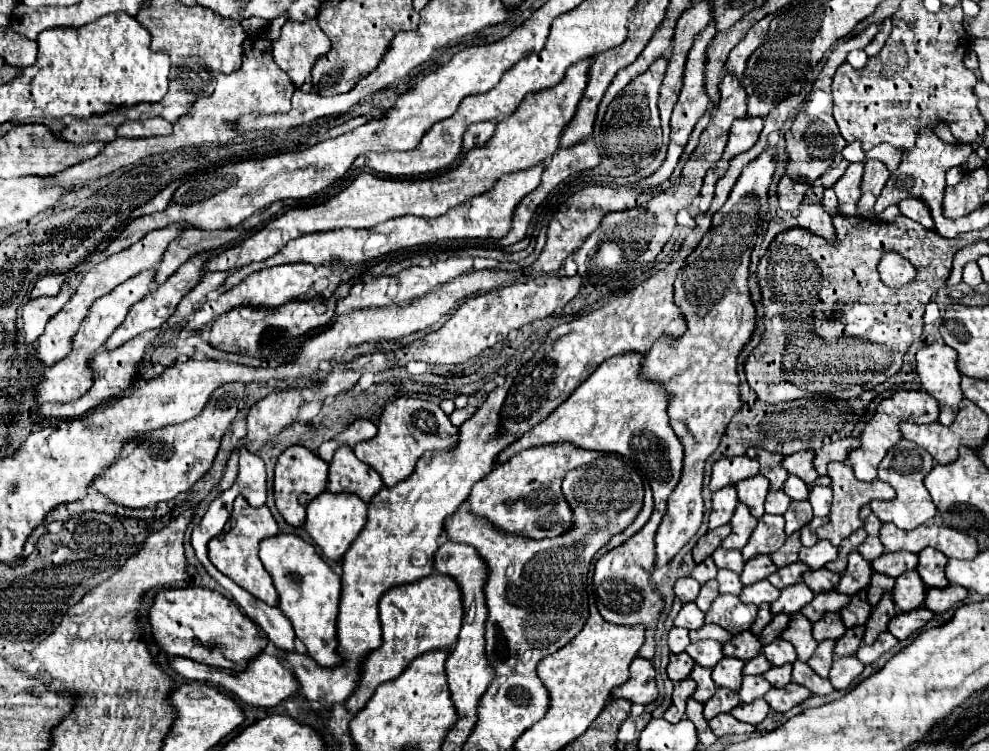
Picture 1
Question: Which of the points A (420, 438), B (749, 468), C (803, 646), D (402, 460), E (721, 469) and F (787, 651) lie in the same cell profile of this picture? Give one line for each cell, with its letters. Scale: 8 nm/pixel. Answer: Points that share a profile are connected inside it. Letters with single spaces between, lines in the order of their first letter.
A D
B E
C
F

